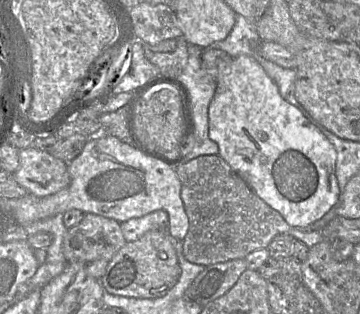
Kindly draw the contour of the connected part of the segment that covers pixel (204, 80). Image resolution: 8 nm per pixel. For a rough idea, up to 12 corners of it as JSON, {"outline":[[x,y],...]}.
{"outline":[[188,46],[176,77],[186,92],[192,135],[183,163],[219,154],[209,138],[209,105],[217,81]]}

